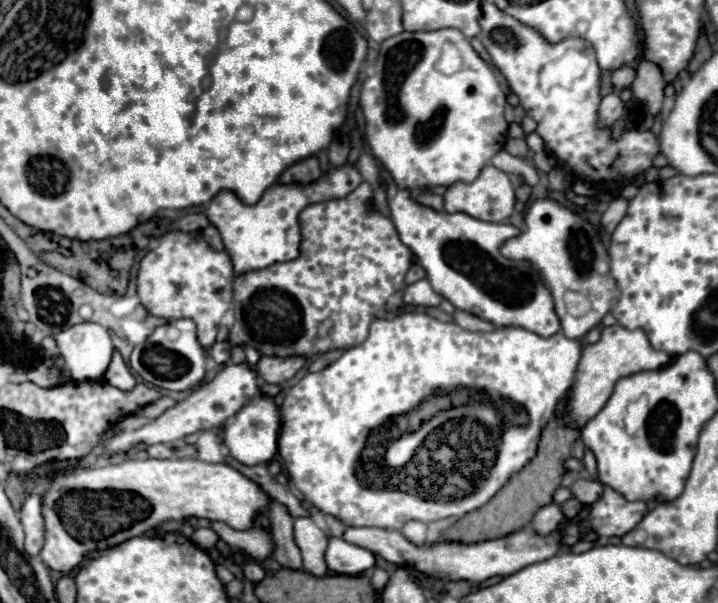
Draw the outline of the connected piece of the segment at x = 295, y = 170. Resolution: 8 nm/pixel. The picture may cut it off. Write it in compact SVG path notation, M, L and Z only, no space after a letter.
M308 156L296 164L292 164L288 170L284 170L284 174L280 176L282 184L290 184L290 182L312 182L320 176L320 166L318 166L318 158L316 156Z

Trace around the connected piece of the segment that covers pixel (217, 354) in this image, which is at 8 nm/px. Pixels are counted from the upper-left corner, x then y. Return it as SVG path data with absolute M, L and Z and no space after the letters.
M216 342L210 350L210 356L218 362L218 364L226 364L230 360L230 344L228 342Z

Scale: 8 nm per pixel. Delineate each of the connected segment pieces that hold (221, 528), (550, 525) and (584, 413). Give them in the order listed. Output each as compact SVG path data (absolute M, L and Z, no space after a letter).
M212 522L210 526L226 544L236 546L240 550L246 550L250 556L264 560L272 556L272 536L262 528L262 526L254 526L252 530L234 530L224 522Z
M552 502L552 504L548 504L548 506L544 506L544 508L540 508L540 510L536 512L536 516L534 516L532 522L530 522L530 528L536 530L536 532L548 534L548 532L556 530L562 520L564 520L562 504Z
M620 324L604 328L600 340L582 350L576 380L570 388L572 396L570 396L566 412L562 414L562 422L568 426L574 426L574 428L582 428L592 416L596 416L596 412L600 412L600 408L604 408L604 404L610 400L614 386L620 378L636 374L636 372L644 372L644 370L662 368L670 360L672 360L672 356L668 352L654 350L650 346L650 342L642 330L626 330Z

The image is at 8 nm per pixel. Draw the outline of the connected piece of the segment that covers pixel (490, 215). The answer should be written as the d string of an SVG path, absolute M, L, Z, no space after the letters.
M486 164L478 178L470 184L456 182L444 192L444 210L446 212L464 212L472 218L486 220L486 222L500 222L506 220L514 212L514 188L510 178L492 164Z

